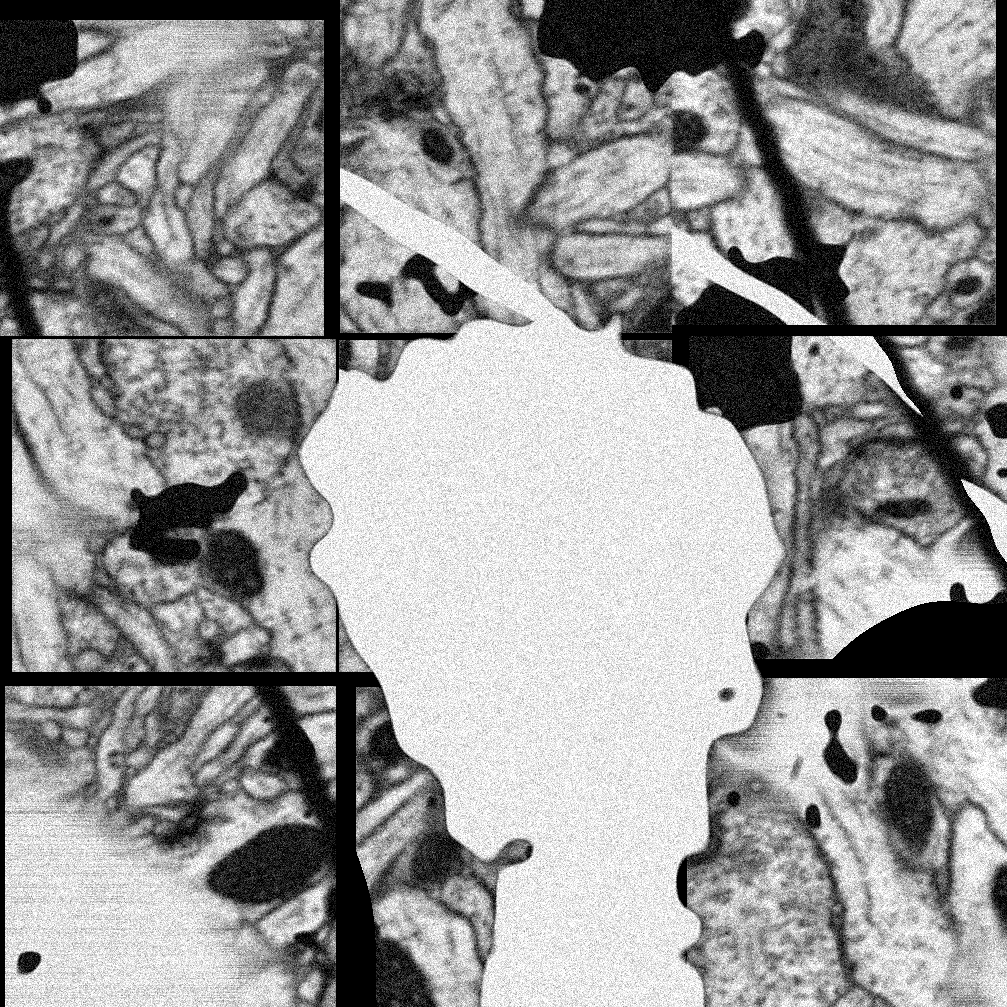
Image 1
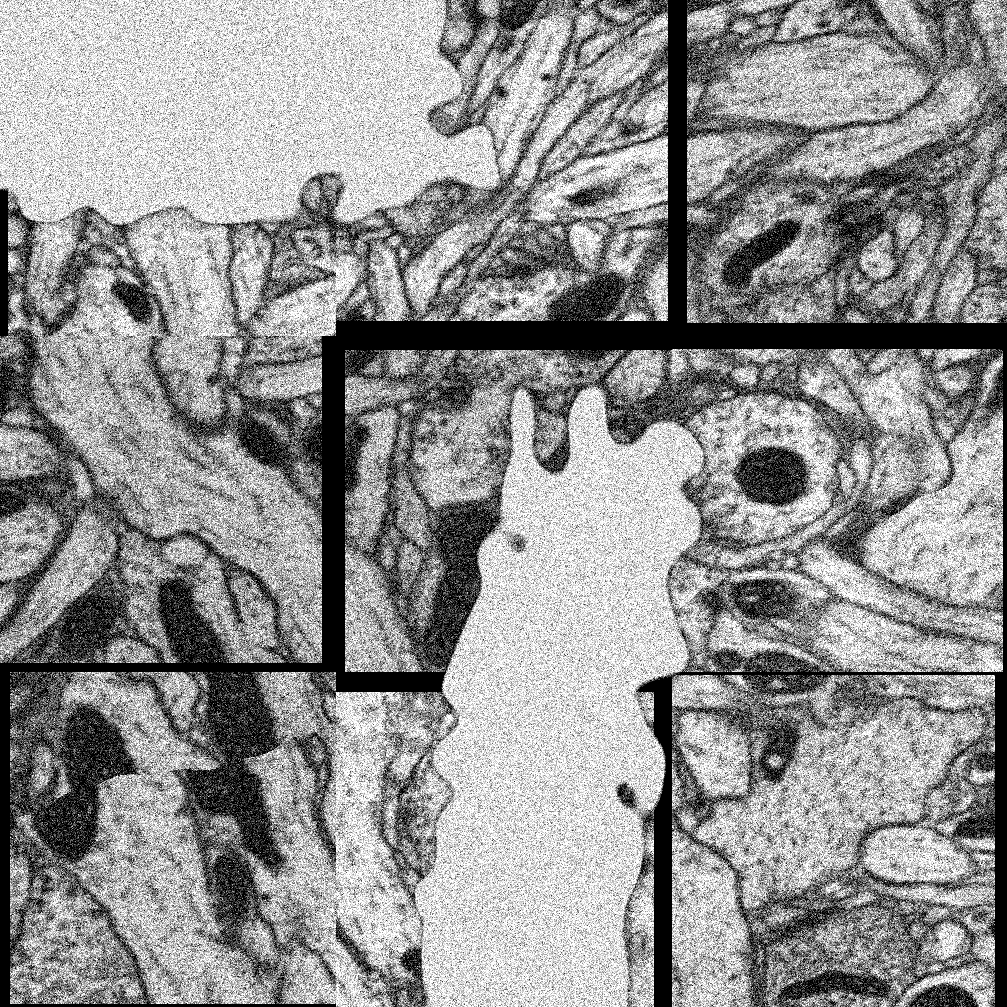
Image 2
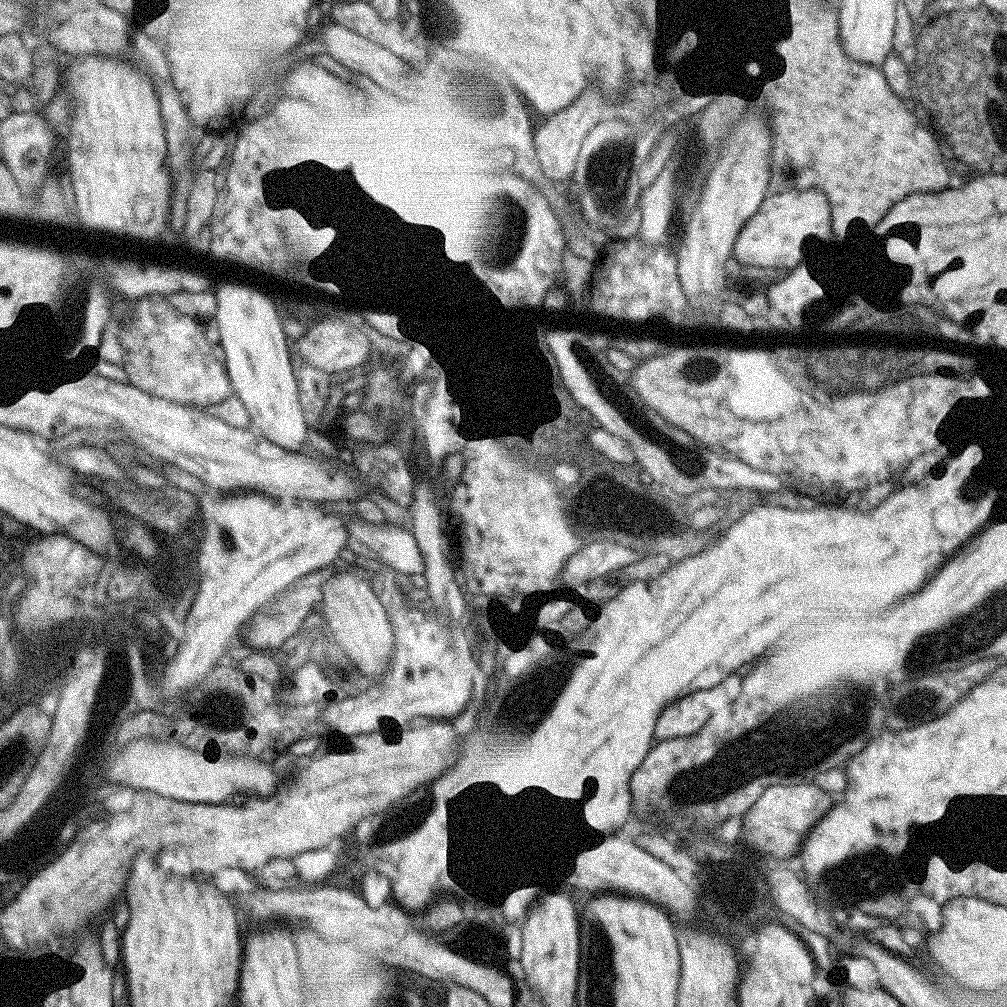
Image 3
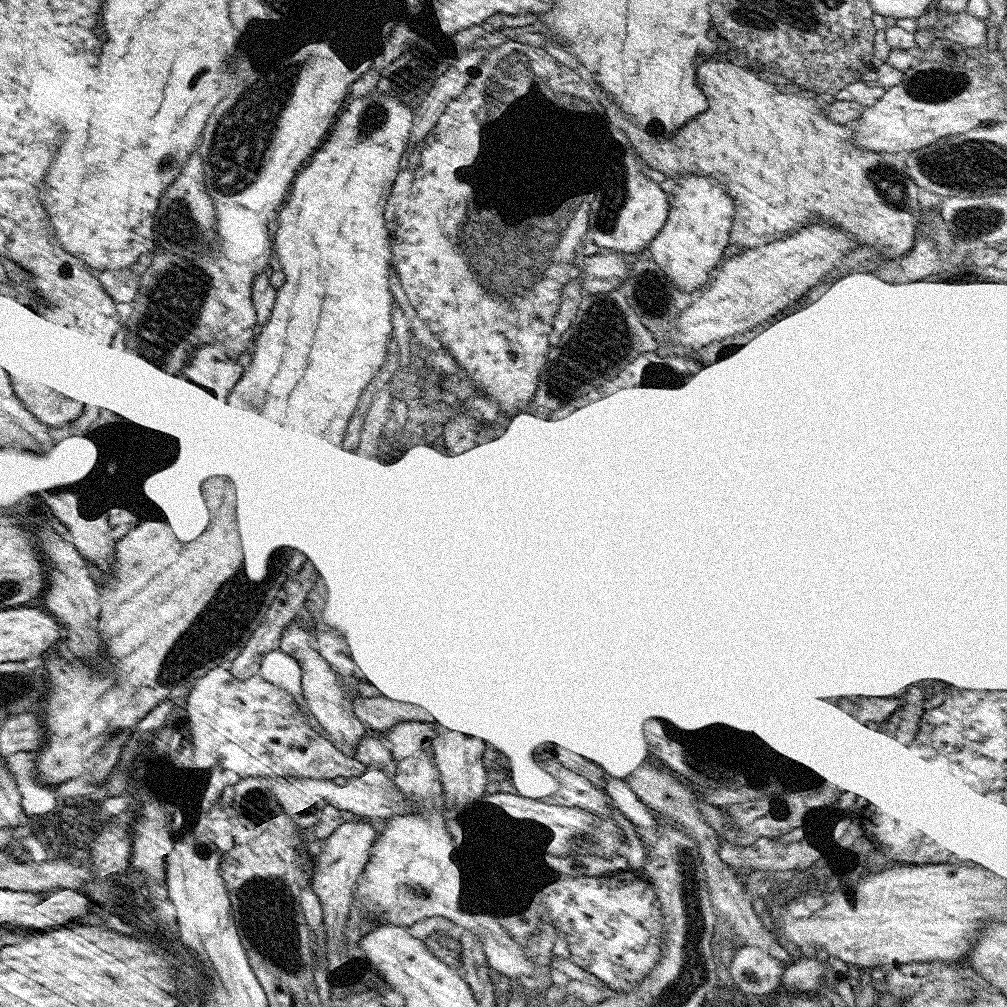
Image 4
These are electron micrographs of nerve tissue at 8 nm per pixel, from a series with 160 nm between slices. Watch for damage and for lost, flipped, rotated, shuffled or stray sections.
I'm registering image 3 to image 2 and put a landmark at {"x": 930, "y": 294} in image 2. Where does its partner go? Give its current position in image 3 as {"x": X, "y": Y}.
{"x": 336, "y": 74}

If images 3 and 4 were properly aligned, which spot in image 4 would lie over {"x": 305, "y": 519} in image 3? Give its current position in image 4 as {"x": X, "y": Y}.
{"x": 422, "y": 814}

